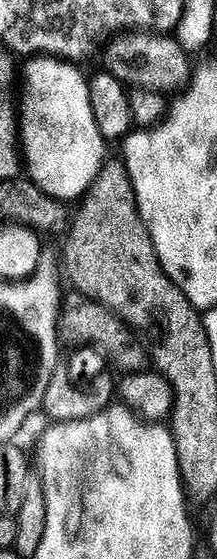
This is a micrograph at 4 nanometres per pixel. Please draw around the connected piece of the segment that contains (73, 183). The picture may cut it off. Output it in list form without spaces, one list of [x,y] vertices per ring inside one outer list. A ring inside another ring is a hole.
[[[32,56],[22,66],[22,93],[18,98],[18,121],[20,123],[20,145],[22,162],[27,177],[32,180],[48,197],[67,204],[79,201],[98,175],[104,169],[104,150],[96,146],[98,131],[93,118],[91,88],[89,79],[79,65],[62,58],[51,56]]]

